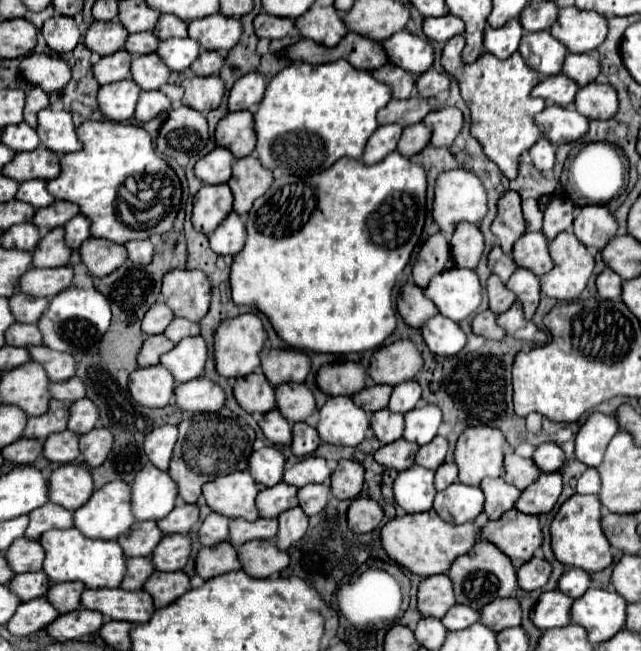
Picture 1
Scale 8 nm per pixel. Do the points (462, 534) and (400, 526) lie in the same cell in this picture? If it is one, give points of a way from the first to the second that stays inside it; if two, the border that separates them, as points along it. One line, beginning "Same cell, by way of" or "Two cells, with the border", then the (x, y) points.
Same cell, by way of (432, 539)

